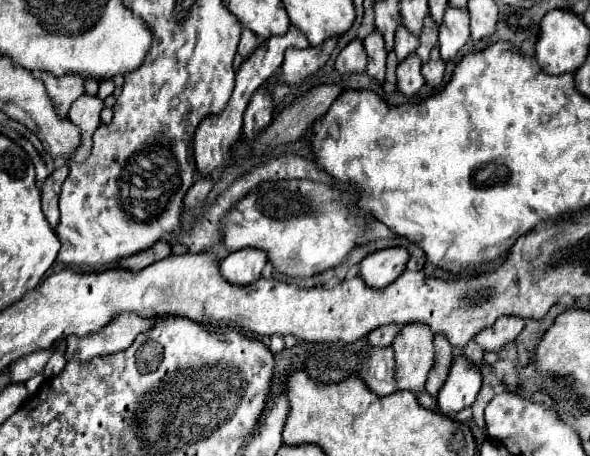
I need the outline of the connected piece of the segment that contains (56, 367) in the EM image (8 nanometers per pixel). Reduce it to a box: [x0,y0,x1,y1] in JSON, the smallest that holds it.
[44,350,66,378]

